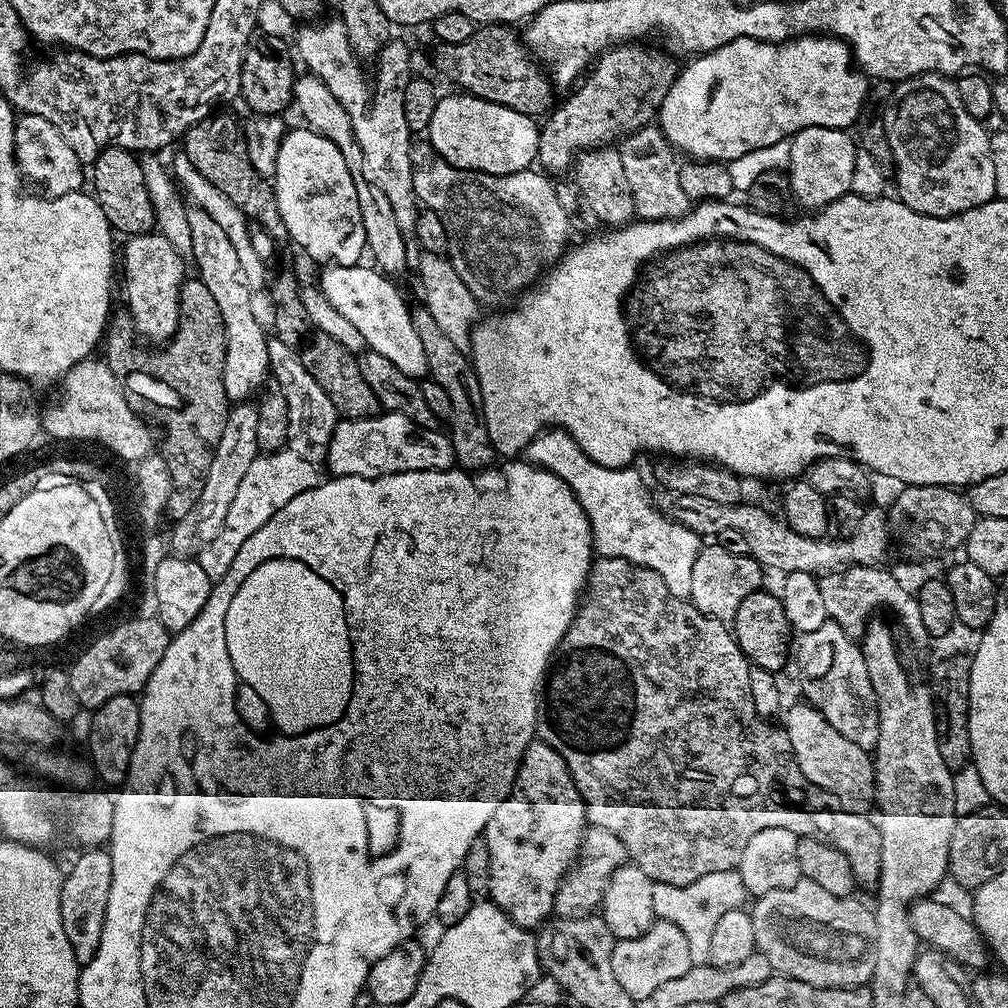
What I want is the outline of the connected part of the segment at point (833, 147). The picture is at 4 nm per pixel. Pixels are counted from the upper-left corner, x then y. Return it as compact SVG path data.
M808 125L790 137L789 162L786 167L786 184L792 187L796 200L804 210L819 210L830 202L849 195L854 178L854 162L856 161L857 141L848 137L849 133L842 128L827 128L820 125Z

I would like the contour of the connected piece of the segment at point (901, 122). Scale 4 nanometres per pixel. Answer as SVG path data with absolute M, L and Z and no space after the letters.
M923 72L920 76L911 76L905 80L899 81L895 85L896 88L892 92L892 109L889 110L888 116L883 117L884 132L888 135L888 145L892 151L892 162L894 165L894 173L896 172L896 192L895 195L906 206L910 206L910 210L914 210L918 214L926 214L927 216L957 216L966 210L974 210L978 206L982 206L986 202L997 199L996 183L994 182L994 162L992 161L992 141L990 132L984 129L985 125L979 120L975 120L973 116L967 112L962 106L962 102L958 98L958 90L955 83L947 76L941 76L938 72Z

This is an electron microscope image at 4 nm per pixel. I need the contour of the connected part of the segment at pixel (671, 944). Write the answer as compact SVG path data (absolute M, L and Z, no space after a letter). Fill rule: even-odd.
M657 919L637 940L616 940L612 945L612 961L614 962L614 978L630 994L630 998L637 1002L647 1001L663 986L665 982L671 982L686 974L686 970L692 968L690 958L690 946L686 946L686 937L682 930L670 922Z

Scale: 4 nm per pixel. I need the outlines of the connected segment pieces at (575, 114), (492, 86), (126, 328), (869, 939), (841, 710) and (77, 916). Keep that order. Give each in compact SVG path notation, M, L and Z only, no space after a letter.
M621 42L607 49L595 61L596 69L594 64L579 87L565 95L569 96L565 98L564 105L554 109L548 121L539 125L536 159L541 169L549 173L560 172L567 164L569 167L581 152L615 145L621 138L657 119L681 65L667 60L658 49L647 48L644 44L647 43Z
M485 24L477 27L472 36L466 38L466 42L437 43L436 68L467 95L477 96L536 118L540 112L540 91L548 84L540 77L536 68L537 61L528 57L528 52L524 49L525 41L516 37L516 30L507 24Z
M188 278L180 291L178 330L163 350L153 351L148 346L136 348L138 337L131 323L115 324L111 325L106 336L108 369L116 375L128 398L128 405L136 411L137 416L153 425L160 424L161 430L164 431L164 464L168 467L166 484L170 488L166 512L169 517L172 516L173 521L178 521L199 501L202 486L206 486L206 473L210 470L210 462L214 462L214 450L218 450L218 438L222 438L222 429L225 428L228 417L230 401L224 385L226 330L222 326L222 312L218 310L218 302L214 302L208 287L199 278Z
M801 879L794 886L790 886L786 890L770 890L770 894L755 897L756 905L750 908L752 921L754 922L754 942L756 943L756 951L761 952L766 958L766 962L770 962L773 973L789 976L791 980L798 982L806 982L810 986L818 986L819 988L858 988L867 985L874 974L874 942L876 941L876 918L871 907L868 908L864 904L859 904L856 898L852 896L835 896L827 890L822 890L822 886L814 886L814 882Z
M831 622L818 626L818 630L803 633L799 640L800 653L796 660L800 663L800 680L804 683L803 699L819 710L838 734L845 735L858 746L875 749L880 729L878 700L861 645L847 636L842 626Z
M97 846L79 854L81 856L73 862L72 869L63 873L60 913L62 930L66 930L66 938L70 938L70 950L74 950L77 965L83 966L92 961L94 954L98 954L98 946L102 942L102 926L106 922L106 902L110 902L114 866L107 847Z

